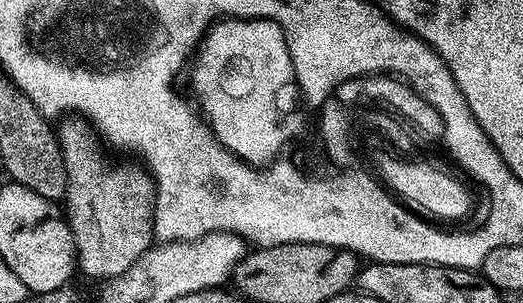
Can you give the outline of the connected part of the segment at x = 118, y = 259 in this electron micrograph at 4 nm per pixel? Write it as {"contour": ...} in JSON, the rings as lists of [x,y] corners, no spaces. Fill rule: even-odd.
{"contour":[[[84,116],[66,117],[61,129],[59,125],[66,175],[63,212],[73,233],[75,261],[89,277],[118,277],[154,244],[157,186],[148,168],[112,161],[97,142],[97,129]]]}

